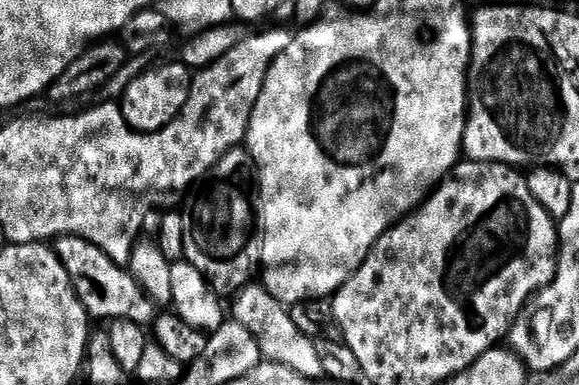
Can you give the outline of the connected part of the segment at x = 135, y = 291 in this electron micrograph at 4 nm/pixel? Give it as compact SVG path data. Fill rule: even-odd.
M58 236L55 240L55 251L72 278L83 306L94 321L133 320L142 326L149 326L157 319L158 305L153 303L153 299L143 290L143 286L139 286L128 267L107 258L107 254L99 250L99 246L78 236Z

